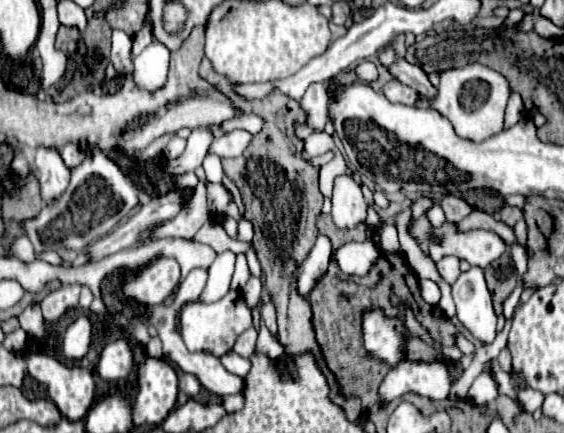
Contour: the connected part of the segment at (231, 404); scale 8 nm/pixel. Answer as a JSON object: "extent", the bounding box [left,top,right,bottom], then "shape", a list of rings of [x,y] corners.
{"extent":[223,392,245,412],"shape":[[[239,392],[239,394],[231,394],[231,396],[225,396],[225,398],[223,398],[223,406],[225,406],[227,412],[237,412],[237,410],[243,408],[243,404],[245,404],[245,396],[243,396],[243,392]]]}

